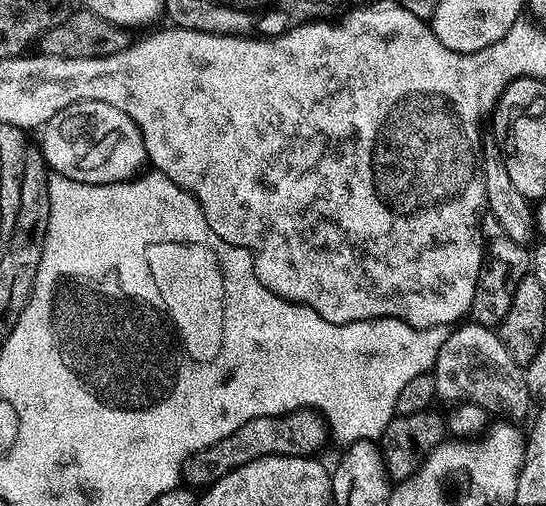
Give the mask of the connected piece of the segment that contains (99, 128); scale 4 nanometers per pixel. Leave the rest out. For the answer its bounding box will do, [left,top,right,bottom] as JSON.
[41,101,147,185]

